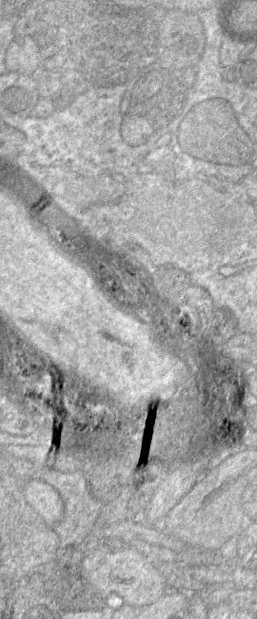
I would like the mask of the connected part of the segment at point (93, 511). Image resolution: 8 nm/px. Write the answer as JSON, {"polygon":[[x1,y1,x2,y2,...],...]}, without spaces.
{"polygon":[[41,467,35,472,35,478,46,482,57,490,64,503,63,519,53,527,61,542,61,549,67,546,79,545,94,531,101,510,102,503,96,500,89,491,89,486,82,471,64,473,49,467]]}

